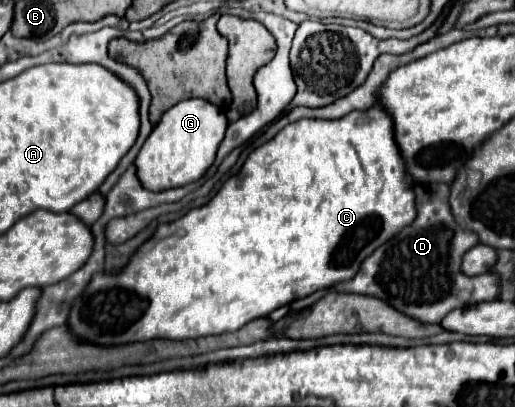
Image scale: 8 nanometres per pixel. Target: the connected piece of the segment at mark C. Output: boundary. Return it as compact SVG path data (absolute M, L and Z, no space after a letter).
M374 104L368 110L354 110L338 120L318 120L318 118L302 118L292 124L288 124L284 130L280 130L270 142L258 146L250 152L246 158L242 170L224 182L224 186L218 190L218 194L204 204L202 208L190 210L186 216L178 218L176 222L158 226L156 234L132 256L130 264L120 274L96 274L92 282L88 284L88 290L74 302L68 326L78 334L80 340L92 342L92 344L114 344L114 342L138 342L146 338L174 338L174 340L186 340L186 338L198 338L208 334L222 334L222 332L234 332L242 328L246 322L268 316L272 310L286 306L298 298L304 298L316 290L330 288L338 282L346 282L354 278L358 272L358 266L368 258L378 246L394 238L400 230L410 226L416 216L414 206L414 178L406 170L406 160L394 140L394 120L390 114Z

